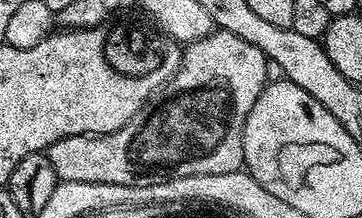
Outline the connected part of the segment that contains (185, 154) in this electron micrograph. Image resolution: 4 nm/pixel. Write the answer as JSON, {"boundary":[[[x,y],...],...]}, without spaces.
{"boundary":[[[212,30],[210,35],[182,48],[179,69],[162,92],[163,100],[160,103],[152,102],[146,109],[138,111],[124,127],[113,133],[65,137],[47,148],[45,153],[57,177],[65,183],[148,187],[154,183],[164,183],[167,179],[244,170],[243,130],[249,117],[249,109],[253,109],[253,101],[261,97],[263,88],[268,84],[265,73],[267,61],[257,45],[241,41],[237,33]]]}

